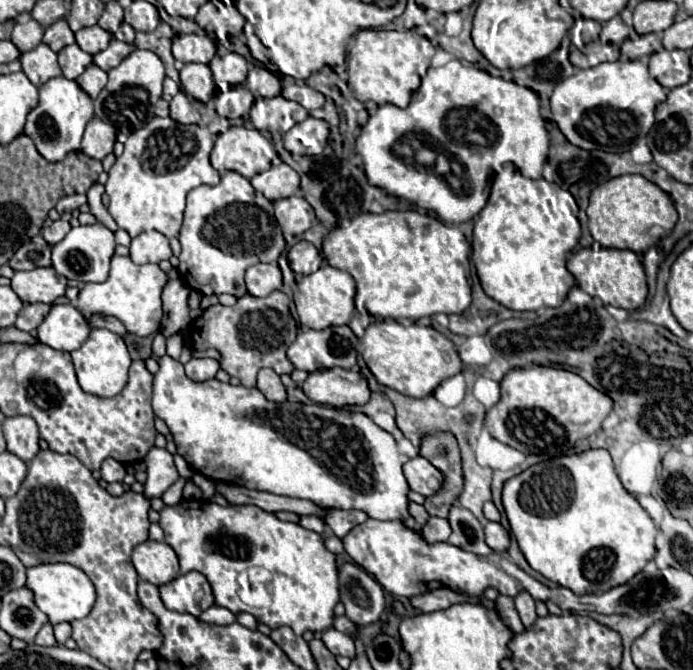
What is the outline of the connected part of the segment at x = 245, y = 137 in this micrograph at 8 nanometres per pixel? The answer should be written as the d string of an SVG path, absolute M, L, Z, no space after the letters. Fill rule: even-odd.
M229 127L215 141L211 165L219 173L229 169L251 179L253 175L269 169L275 155L275 151L269 151L269 141L257 129Z

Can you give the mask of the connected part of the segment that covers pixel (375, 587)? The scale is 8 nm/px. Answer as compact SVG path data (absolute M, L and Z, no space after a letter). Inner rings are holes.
M345 563L339 569L339 593L345 605L345 615L355 625L373 625L385 609L383 587L355 563Z

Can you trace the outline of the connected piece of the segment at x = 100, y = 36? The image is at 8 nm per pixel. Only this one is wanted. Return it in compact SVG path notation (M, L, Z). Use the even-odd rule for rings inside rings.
M93 25L93 27L85 27L81 31L75 33L75 39L77 39L77 45L89 53L89 55L95 55L99 51L103 51L109 41L111 41L111 35L107 31L103 31L99 25Z

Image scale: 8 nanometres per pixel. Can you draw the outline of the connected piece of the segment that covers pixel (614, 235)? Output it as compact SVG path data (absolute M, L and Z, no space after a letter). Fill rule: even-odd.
M621 175L595 187L589 198L589 231L603 247L631 249L635 253L647 251L663 235L667 237L675 223L677 211L671 197L643 175Z

